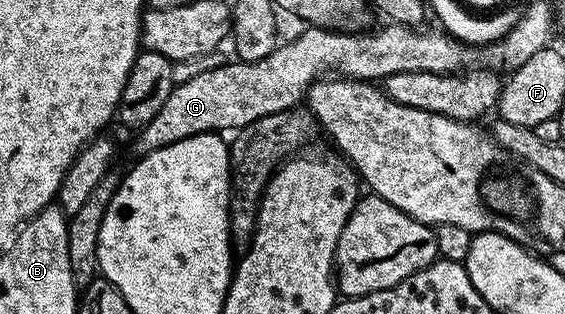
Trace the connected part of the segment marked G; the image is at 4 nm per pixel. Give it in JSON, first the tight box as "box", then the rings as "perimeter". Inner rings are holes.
{"box":[133,24,474,155],"perimeter":[[[385,24],[382,30],[369,34],[370,32],[340,32],[323,30],[320,26],[309,26],[302,34],[295,35],[286,46],[285,43],[278,45],[277,49],[271,52],[266,59],[259,60],[257,63],[230,60],[231,62],[226,66],[217,66],[214,70],[201,70],[198,74],[191,75],[186,82],[178,81],[174,85],[171,96],[167,96],[163,108],[159,108],[155,120],[151,120],[151,124],[142,126],[134,137],[138,137],[133,142],[134,155],[150,154],[167,144],[187,140],[196,134],[226,132],[225,130],[236,132],[268,114],[300,107],[303,99],[309,93],[310,86],[322,76],[351,78],[373,84],[399,72],[456,74],[464,71],[469,64],[465,62],[473,58],[474,47],[458,41],[440,29],[437,29],[438,31],[425,29],[416,26]]]}

